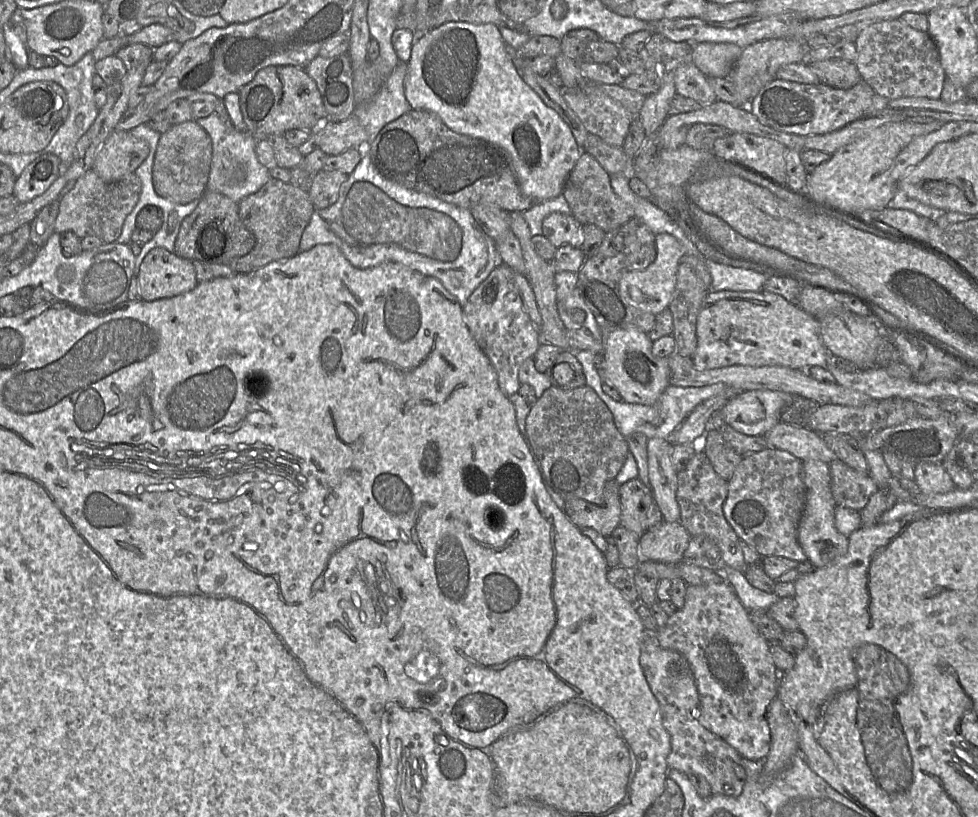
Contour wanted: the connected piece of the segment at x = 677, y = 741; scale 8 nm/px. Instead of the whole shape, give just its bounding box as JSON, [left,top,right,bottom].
[640,633,747,795]

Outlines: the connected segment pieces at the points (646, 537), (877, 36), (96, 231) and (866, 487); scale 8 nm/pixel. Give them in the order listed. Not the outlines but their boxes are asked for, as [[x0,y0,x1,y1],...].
[[639,521,690,565],[855,18,946,100],[55,169,141,243],[830,458,878,511]]

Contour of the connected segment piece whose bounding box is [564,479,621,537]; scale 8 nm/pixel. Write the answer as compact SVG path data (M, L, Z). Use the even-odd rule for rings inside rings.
M615 479L605 483L603 505L579 498L565 500L564 513L578 528L592 528L604 537L611 537L613 530L620 525L619 488Z

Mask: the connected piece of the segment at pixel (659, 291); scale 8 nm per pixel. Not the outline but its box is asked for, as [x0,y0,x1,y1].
[619,232,687,315]

